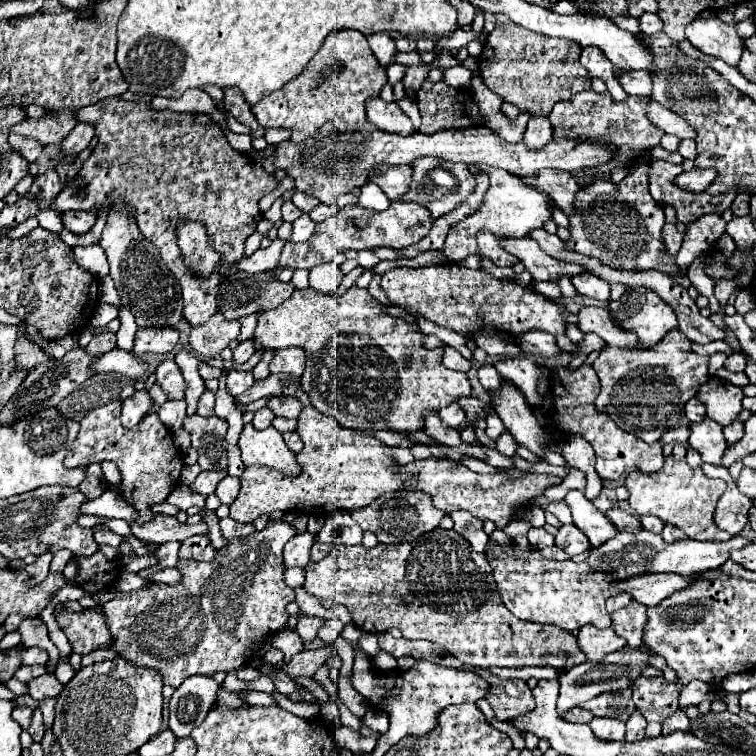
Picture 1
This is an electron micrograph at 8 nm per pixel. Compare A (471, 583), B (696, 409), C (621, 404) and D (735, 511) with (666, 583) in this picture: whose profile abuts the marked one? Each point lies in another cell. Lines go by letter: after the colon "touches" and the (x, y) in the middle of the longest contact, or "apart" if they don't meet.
A: touches (510, 611)
B: apart
C: apart
D: apart

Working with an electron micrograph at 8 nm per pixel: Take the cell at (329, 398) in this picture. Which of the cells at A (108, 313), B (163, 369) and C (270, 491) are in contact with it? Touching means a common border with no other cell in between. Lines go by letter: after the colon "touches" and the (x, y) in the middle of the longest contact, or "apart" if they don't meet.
A: apart
B: apart
C: touches (338, 420)

